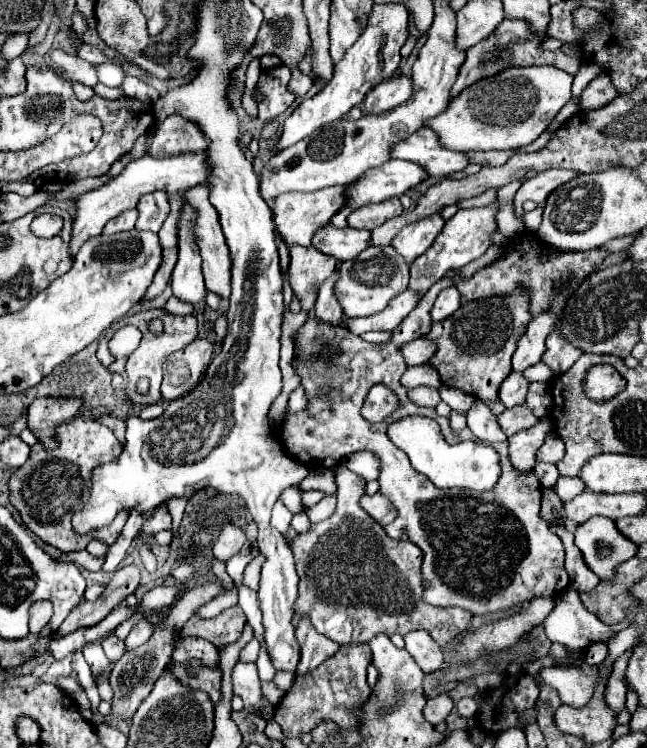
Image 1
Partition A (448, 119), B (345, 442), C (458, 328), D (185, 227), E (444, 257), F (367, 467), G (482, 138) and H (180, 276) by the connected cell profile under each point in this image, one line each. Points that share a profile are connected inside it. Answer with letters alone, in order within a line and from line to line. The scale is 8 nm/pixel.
A G
B
C
D H
E
F

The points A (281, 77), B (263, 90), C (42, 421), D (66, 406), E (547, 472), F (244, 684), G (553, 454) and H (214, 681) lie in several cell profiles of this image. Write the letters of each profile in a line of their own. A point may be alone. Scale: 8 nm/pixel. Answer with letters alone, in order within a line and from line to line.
A B
C D
E
F
G
H

